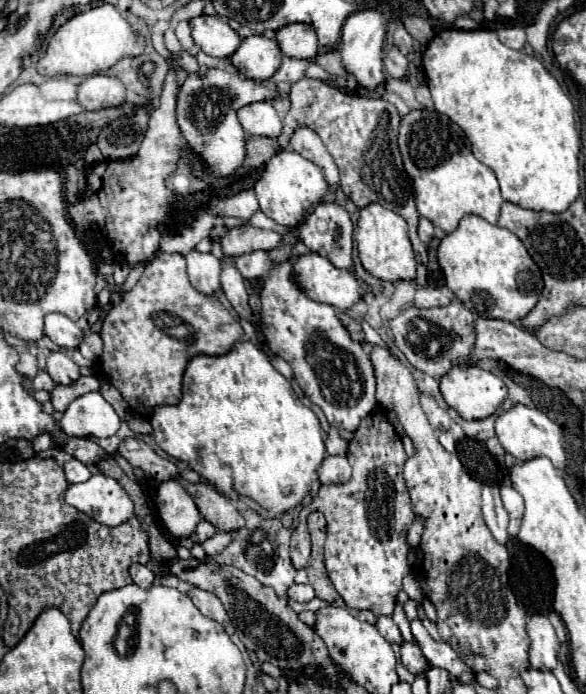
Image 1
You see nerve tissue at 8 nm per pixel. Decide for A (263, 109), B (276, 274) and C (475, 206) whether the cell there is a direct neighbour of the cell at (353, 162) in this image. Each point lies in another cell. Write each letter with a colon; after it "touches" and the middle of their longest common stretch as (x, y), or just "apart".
A: touches (281, 128)
B: apart
C: touches (405, 171)

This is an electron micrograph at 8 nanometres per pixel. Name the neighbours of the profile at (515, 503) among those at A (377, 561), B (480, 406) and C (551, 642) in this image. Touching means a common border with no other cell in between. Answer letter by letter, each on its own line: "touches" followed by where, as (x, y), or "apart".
A: apart
B: apart
C: apart

